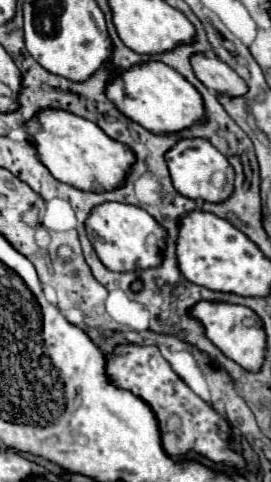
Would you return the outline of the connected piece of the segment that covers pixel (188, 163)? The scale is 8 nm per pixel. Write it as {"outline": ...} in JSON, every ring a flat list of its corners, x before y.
{"outline":[[191,137,191,139,179,139,165,155,165,163,169,167,169,175,173,181,173,187,191,199,201,201,225,201,233,191,233,167,225,159,223,153,219,153,207,139]]}

